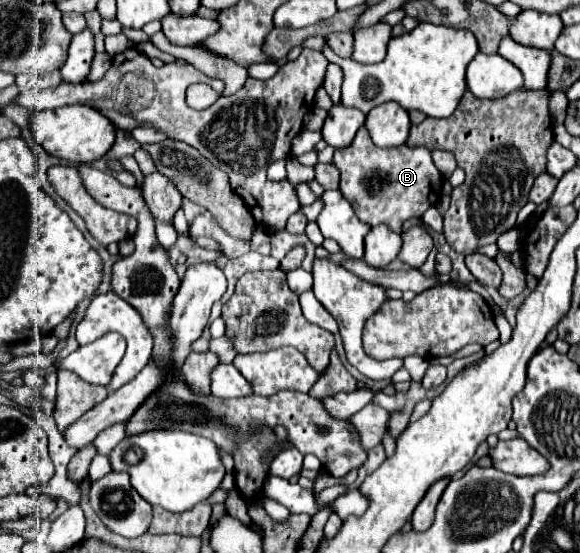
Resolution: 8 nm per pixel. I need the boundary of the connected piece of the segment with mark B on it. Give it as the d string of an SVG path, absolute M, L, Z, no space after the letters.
M365 127L357 131L349 147L335 151L333 165L341 173L339 191L351 203L357 217L371 227L385 223L395 233L401 233L403 221L411 217L421 217L431 205L437 203L441 195L443 177L437 171L429 149L411 149L407 145L381 149L371 141Z

